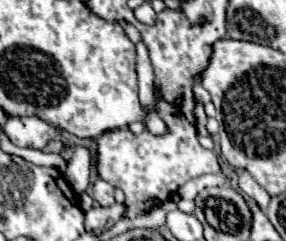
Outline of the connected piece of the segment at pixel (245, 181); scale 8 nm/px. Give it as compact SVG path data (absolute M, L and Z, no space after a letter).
M239 171L239 191L241 193L245 193L245 195L249 195L251 199L255 199L257 201L257 205L265 211L267 209L267 205L269 205L269 193L263 189L263 187L259 187L259 183L247 173L247 171Z

